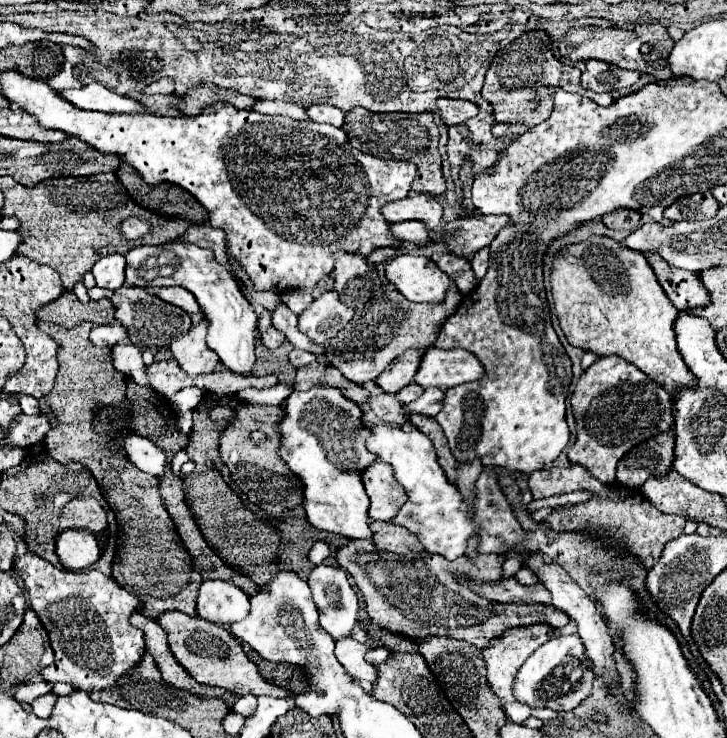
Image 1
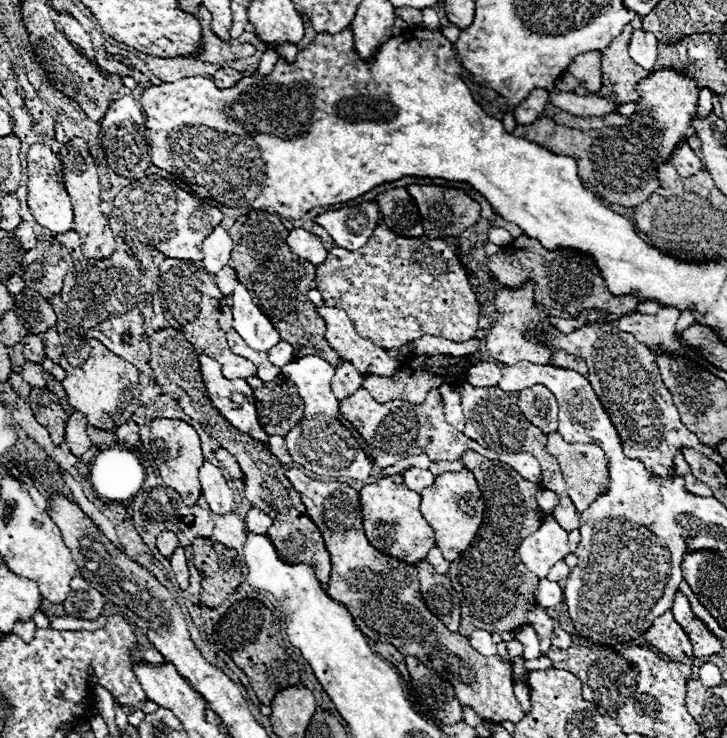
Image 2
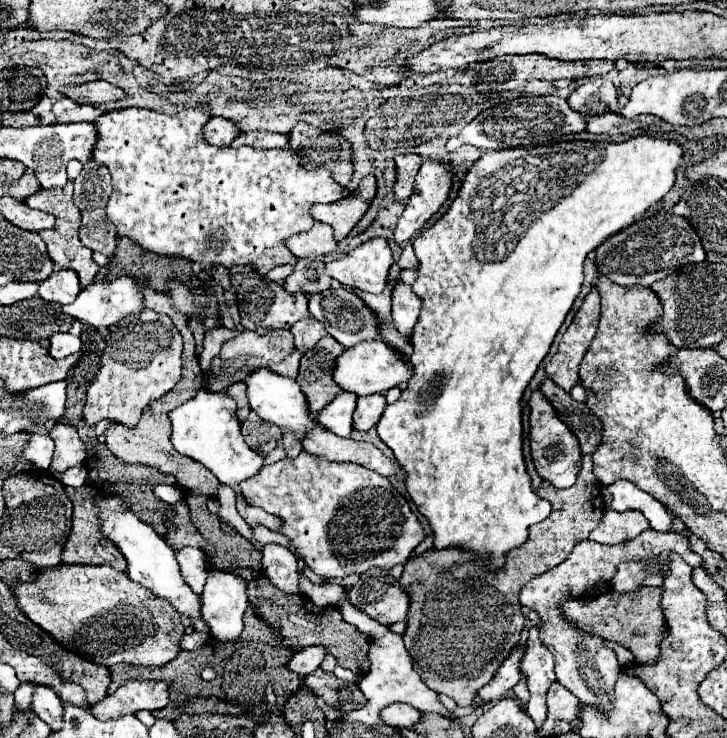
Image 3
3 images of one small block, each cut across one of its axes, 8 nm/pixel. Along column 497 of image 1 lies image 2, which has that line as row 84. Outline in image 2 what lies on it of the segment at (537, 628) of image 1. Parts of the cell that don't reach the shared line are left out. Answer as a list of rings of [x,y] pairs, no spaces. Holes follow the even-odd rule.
[[[660,70],[636,86],[640,100],[636,112],[626,126],[604,126],[600,130],[574,130],[558,126],[552,118],[540,116],[530,126],[516,126],[512,134],[536,142],[552,154],[564,154],[578,162],[578,174],[586,188],[602,196],[606,202],[634,208],[648,200],[660,188],[658,166],[666,164],[678,144],[696,136],[692,118],[696,116],[698,88],[692,78],[680,76],[672,70]]]

